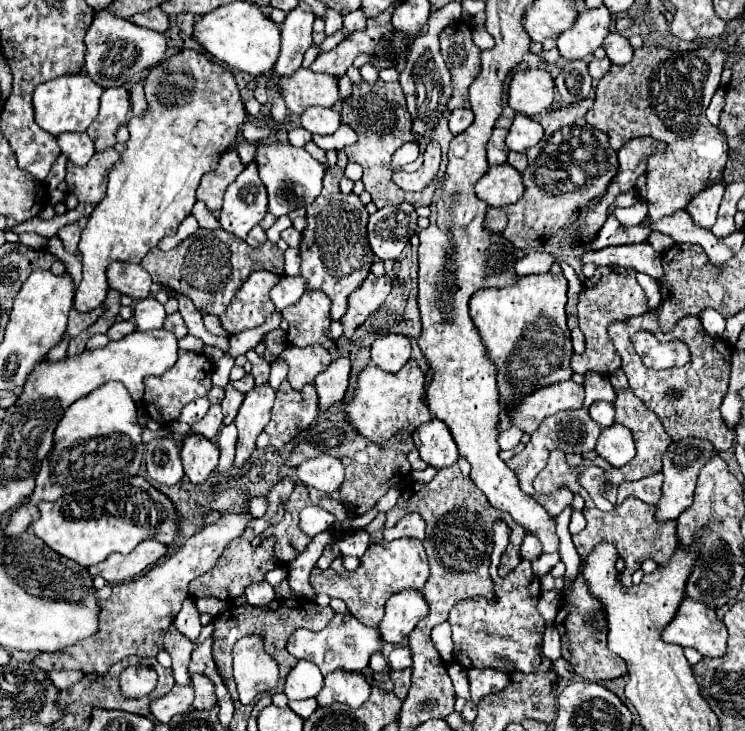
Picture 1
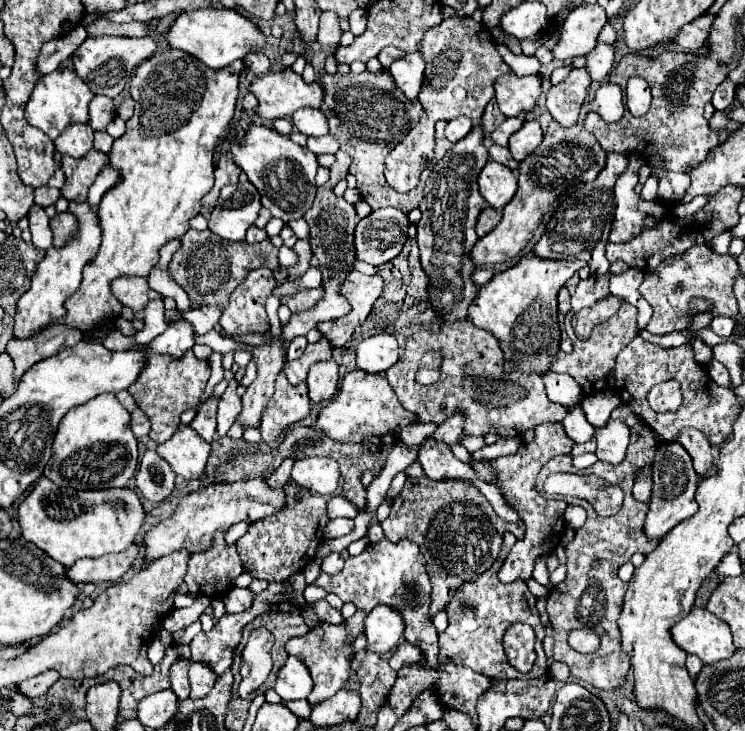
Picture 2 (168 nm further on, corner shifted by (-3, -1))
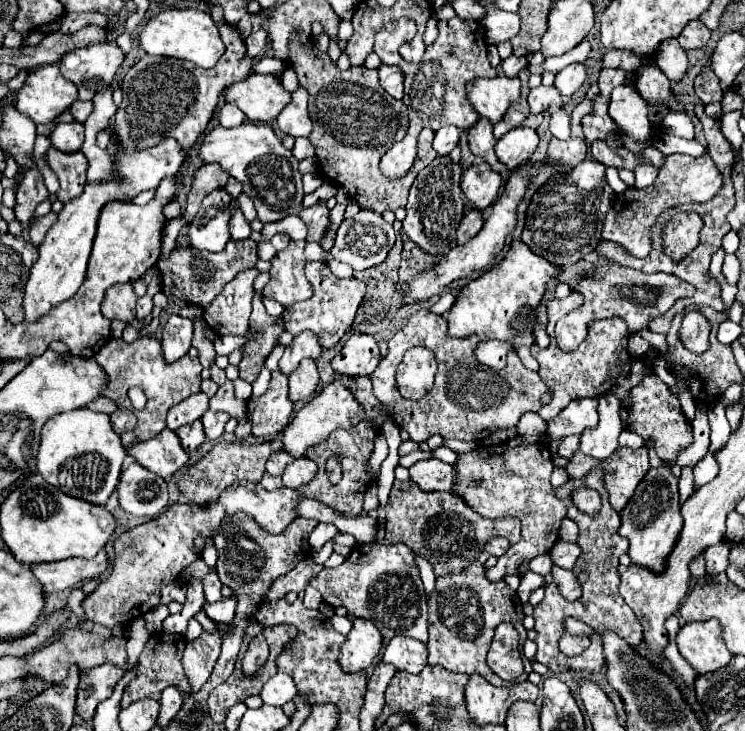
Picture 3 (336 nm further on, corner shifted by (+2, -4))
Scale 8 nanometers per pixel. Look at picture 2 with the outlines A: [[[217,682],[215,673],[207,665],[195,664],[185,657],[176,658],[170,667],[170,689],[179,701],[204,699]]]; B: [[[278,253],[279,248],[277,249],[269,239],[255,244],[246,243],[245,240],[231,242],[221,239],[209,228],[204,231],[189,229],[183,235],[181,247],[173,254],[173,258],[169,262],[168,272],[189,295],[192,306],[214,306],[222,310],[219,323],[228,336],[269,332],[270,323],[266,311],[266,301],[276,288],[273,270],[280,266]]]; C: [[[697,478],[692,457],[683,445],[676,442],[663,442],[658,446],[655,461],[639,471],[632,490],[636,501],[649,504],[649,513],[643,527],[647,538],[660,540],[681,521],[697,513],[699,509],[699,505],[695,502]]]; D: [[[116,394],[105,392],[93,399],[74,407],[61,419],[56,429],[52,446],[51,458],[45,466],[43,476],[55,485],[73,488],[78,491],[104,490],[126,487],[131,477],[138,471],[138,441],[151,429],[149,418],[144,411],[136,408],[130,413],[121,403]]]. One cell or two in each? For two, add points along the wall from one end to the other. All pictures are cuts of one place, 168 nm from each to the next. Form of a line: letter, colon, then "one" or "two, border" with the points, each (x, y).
A: two, border (190, 662), (187, 667), (190, 689), (189, 697)
B: two, border (272, 270), (264, 266), (254, 268), (230, 293), (228, 303), (222, 310)
C: two, border (650, 465), (652, 490), (650, 501), (647, 503)
D: two, border (130, 413), (130, 428), (138, 440)

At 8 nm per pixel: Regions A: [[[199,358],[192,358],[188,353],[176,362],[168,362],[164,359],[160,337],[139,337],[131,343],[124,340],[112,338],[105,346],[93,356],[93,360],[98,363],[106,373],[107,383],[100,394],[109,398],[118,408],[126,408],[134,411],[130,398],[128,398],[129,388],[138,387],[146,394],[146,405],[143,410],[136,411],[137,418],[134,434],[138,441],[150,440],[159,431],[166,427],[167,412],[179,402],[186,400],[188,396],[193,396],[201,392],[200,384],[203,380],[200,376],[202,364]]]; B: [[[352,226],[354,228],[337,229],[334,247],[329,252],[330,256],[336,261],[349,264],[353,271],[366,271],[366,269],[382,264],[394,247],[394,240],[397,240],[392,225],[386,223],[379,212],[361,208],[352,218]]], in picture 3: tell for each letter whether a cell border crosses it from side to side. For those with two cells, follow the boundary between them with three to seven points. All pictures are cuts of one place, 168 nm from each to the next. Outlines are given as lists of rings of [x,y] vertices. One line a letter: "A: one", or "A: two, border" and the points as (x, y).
A: one
B: one

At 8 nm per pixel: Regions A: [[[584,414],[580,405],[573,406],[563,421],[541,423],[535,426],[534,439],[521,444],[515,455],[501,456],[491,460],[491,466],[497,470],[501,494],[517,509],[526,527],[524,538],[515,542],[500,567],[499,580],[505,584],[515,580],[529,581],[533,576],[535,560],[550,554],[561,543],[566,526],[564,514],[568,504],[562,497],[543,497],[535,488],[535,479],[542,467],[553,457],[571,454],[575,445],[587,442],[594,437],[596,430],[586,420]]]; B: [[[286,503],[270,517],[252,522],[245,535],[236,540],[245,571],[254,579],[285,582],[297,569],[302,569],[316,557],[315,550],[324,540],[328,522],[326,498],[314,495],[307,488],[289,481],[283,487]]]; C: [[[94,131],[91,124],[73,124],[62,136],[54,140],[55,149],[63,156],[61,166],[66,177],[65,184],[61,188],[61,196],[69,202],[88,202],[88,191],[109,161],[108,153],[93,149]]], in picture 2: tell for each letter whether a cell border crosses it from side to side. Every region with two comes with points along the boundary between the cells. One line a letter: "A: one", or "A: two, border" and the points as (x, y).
A: two, border (560, 422), (564, 432), (576, 444)
B: one
C: two, border (92, 149), (81, 158), (74, 158), (66, 154), (62, 155)

